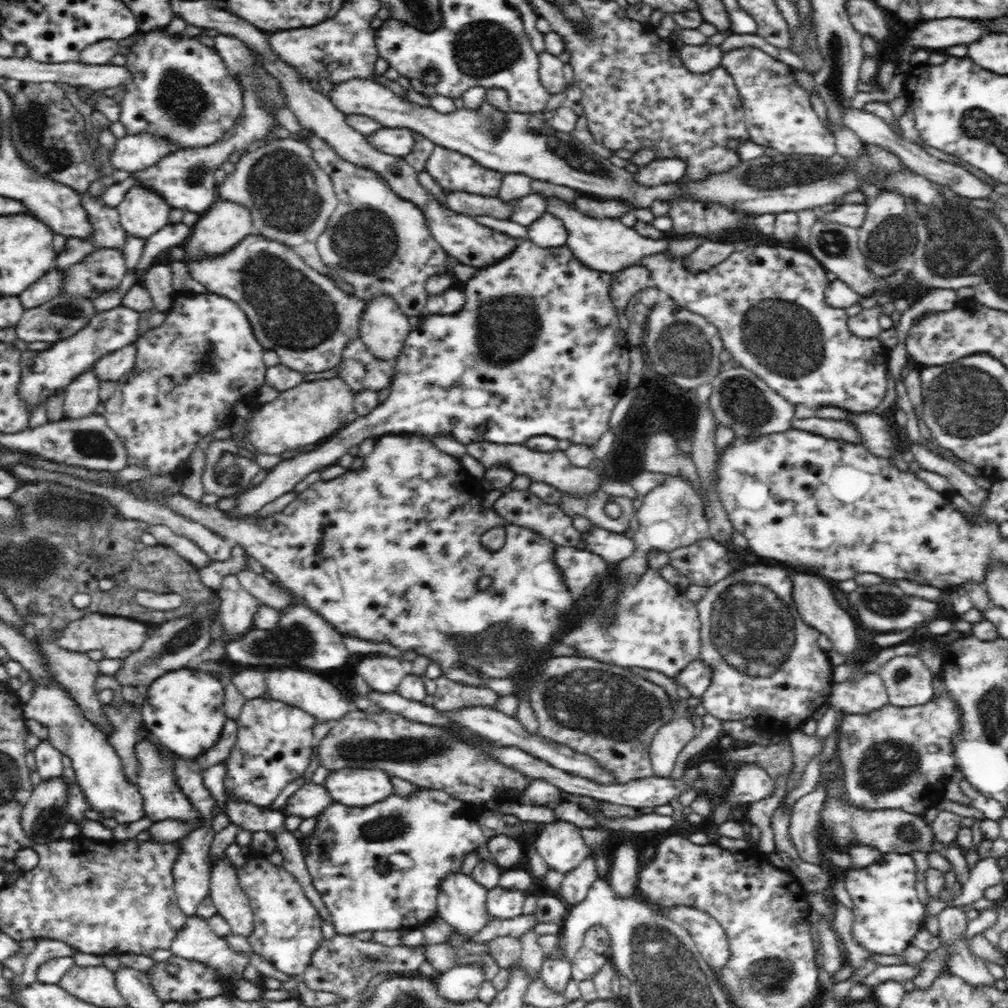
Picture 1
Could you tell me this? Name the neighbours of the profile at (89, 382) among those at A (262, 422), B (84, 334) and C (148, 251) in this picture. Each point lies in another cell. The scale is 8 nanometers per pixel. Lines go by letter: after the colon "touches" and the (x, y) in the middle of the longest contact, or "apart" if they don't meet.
A: apart
B: touches (74, 377)
C: apart

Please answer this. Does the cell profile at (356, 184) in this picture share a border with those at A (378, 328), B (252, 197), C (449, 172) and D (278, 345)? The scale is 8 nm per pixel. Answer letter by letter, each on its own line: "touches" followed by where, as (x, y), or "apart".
A: touches (394, 301)
B: touches (328, 220)
C: apart
D: touches (359, 298)

